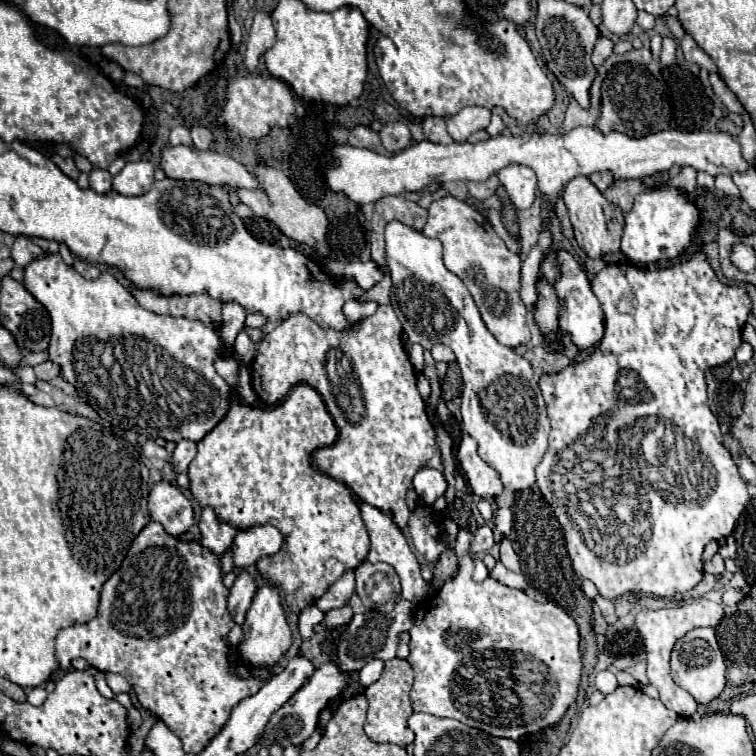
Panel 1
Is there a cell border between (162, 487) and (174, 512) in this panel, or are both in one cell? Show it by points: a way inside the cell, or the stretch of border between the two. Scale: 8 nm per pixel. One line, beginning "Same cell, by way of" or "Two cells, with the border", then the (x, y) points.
Same cell, by way of (161, 505)

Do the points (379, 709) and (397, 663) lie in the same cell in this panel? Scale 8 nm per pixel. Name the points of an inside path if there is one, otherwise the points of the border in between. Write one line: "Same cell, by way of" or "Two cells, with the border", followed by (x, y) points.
Same cell, by way of (390, 686)

